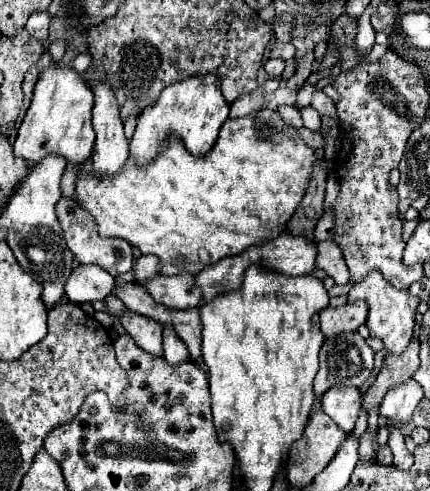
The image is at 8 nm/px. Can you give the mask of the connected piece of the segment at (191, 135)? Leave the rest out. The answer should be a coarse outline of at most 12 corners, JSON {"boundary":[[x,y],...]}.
{"boundary":[[215,74],[167,86],[129,142],[143,168],[171,136],[193,156],[217,142],[229,104]]}

